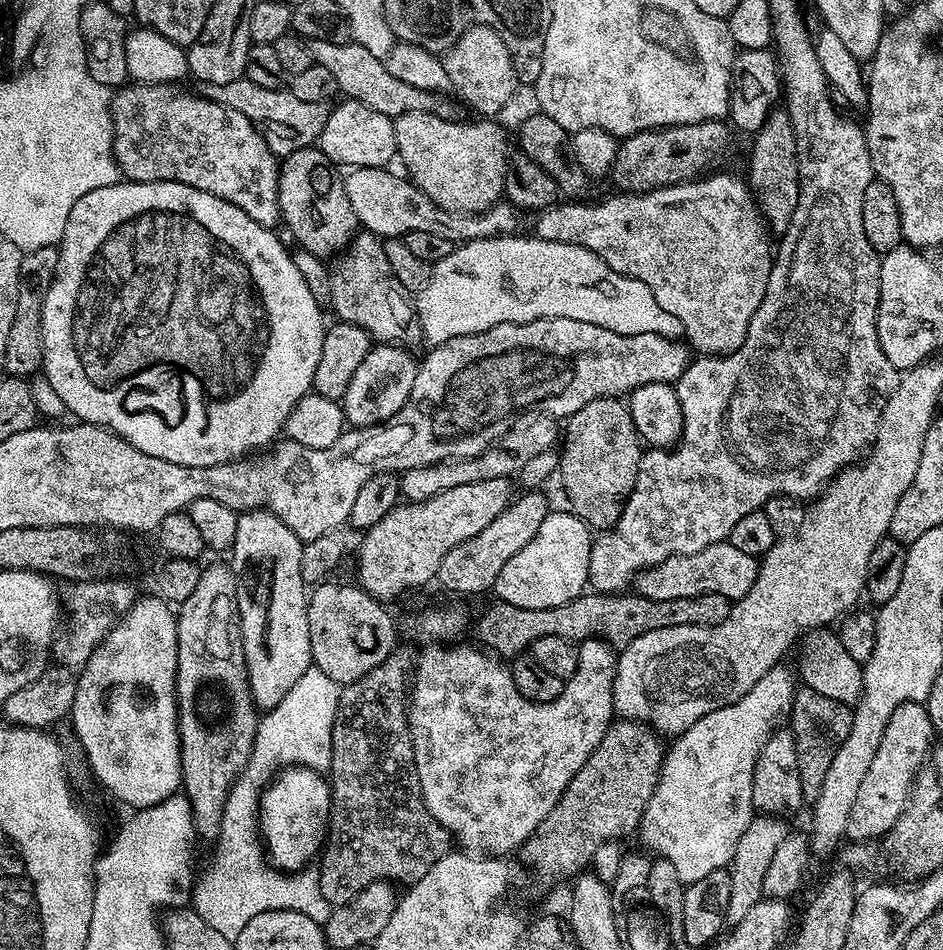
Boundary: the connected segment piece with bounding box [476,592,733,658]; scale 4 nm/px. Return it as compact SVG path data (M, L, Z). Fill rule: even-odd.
M717 592L669 600L655 600L639 594L628 595L585 594L570 602L562 602L562 606L546 606L546 610L526 610L522 606L492 602L476 624L476 636L489 653L500 658L515 658L527 653L532 644L546 634L554 634L554 638L566 638L573 642L599 638L619 650L634 642L634 638L650 634L650 630L666 630L670 626L718 626L728 617L733 605L733 601Z

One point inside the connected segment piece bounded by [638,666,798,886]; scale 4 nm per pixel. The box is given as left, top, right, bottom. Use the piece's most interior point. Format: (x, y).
(702, 803)

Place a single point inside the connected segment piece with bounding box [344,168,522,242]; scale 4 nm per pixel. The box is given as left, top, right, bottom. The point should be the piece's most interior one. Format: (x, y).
(389, 207)

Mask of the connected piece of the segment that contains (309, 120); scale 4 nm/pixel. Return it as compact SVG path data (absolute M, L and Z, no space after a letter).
M243 78L215 85L211 89L210 96L219 104L246 114L246 118L250 118L250 122L266 137L272 147L272 153L277 158L286 157L298 148L313 147L320 139L322 126L326 126L326 118L330 111L328 104L302 102L299 98L294 98L291 90L284 88L266 90L266 86L254 86L254 82Z

